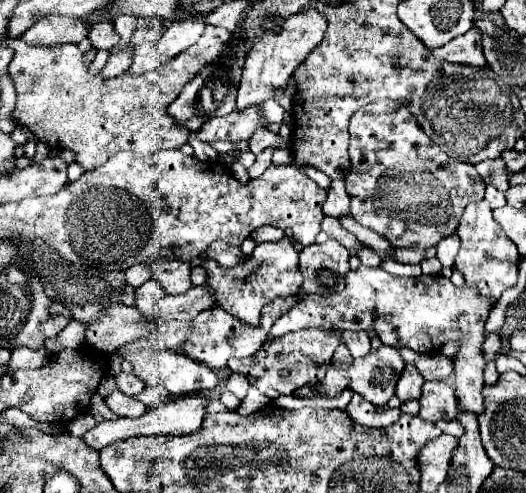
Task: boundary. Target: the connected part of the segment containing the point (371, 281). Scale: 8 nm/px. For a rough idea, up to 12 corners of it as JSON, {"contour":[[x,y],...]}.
{"contour":[[360,265],[340,293],[302,293],[268,341],[370,331],[452,357],[458,403],[484,407],[482,343],[498,301],[442,275]]}

